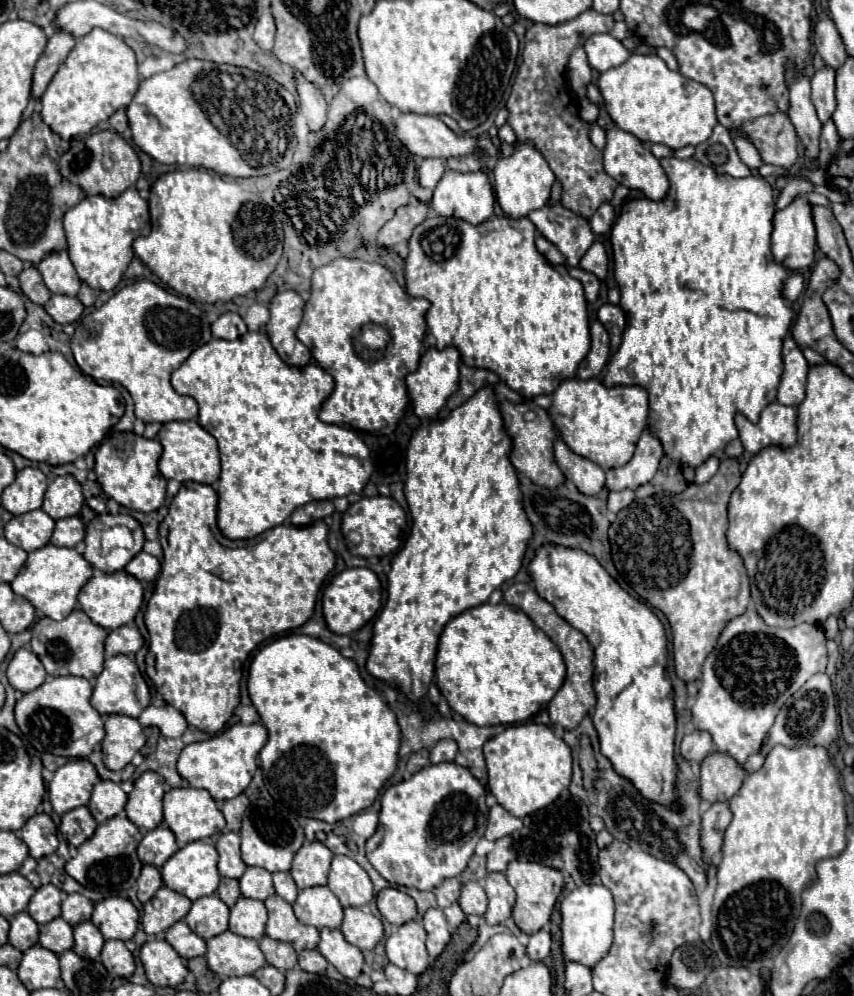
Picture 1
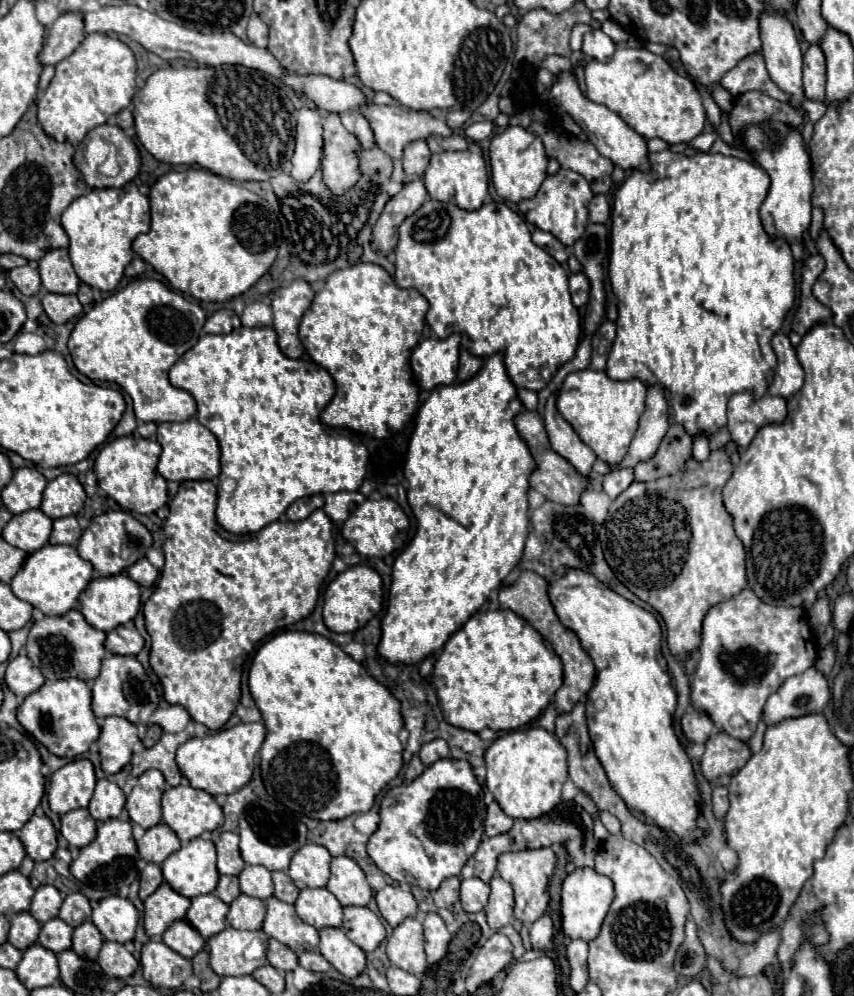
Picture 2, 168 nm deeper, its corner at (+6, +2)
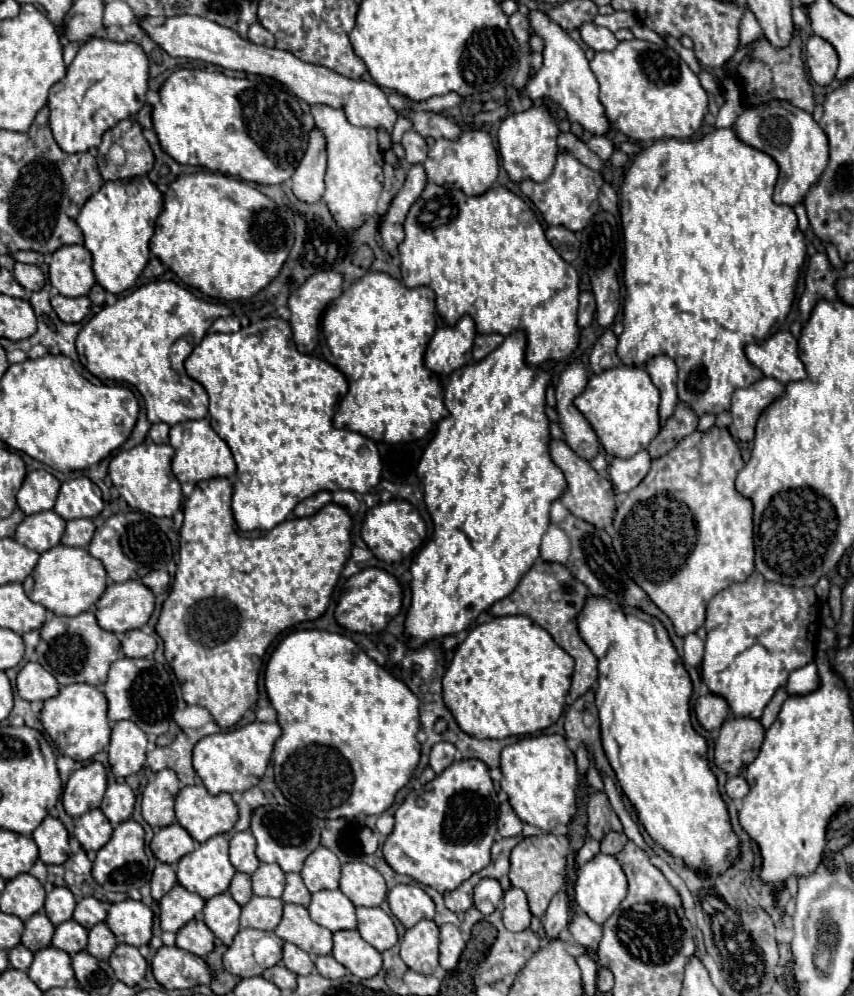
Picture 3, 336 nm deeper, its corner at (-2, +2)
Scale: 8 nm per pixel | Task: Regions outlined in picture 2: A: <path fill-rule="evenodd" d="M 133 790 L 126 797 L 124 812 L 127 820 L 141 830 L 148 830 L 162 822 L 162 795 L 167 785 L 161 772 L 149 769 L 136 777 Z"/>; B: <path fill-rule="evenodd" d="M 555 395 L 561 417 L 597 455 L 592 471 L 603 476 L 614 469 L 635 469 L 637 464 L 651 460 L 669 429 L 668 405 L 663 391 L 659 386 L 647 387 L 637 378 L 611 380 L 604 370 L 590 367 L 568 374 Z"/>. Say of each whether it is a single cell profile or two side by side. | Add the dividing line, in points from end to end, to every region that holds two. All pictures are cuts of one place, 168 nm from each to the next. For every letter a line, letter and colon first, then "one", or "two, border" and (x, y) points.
A: one
B: two, border (648, 387), (644, 409), (625, 455), (617, 463), (612, 464), (602, 459), (598, 460)

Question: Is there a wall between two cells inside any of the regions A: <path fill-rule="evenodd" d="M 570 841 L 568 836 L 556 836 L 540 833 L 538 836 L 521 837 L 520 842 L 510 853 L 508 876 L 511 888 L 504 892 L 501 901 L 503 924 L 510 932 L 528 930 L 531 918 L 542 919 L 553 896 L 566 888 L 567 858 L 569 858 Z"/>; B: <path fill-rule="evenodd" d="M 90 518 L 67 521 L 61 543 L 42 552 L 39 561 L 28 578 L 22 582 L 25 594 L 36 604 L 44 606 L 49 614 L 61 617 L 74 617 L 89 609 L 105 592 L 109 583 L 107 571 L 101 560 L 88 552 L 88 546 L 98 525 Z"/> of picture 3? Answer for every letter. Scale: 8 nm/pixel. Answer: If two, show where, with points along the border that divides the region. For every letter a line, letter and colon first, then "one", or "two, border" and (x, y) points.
A: two, border (512, 887), (518, 887), (524, 893), (528, 908), (533, 916)
B: two, border (61, 543), (74, 546), (87, 549)

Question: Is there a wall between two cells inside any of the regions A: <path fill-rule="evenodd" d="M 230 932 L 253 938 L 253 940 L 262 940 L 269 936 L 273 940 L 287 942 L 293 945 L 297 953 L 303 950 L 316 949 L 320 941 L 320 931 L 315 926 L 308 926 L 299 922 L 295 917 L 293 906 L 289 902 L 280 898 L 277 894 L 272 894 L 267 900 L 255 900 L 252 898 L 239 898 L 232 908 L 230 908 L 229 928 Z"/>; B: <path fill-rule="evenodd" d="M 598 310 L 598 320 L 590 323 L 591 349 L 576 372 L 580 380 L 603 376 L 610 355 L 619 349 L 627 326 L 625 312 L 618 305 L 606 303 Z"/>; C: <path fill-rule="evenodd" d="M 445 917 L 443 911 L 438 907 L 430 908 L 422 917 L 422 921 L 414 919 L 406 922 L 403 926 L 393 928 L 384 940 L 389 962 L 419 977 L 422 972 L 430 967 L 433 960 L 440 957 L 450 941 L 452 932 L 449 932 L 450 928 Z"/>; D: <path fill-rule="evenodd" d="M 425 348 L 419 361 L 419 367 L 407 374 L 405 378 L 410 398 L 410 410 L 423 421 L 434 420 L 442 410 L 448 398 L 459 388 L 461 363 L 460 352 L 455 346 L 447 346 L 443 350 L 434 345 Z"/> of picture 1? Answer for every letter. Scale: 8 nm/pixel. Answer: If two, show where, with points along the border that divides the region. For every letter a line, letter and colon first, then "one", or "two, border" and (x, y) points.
A: two, border (264, 901), (263, 903), (267, 911), (264, 927), (266, 934)
B: two, border (597, 320), (609, 336), (609, 350), (611, 352)
C: two, border (422, 921), (422, 928), (426, 932), (425, 947), (427, 955), (432, 960)
D: one

